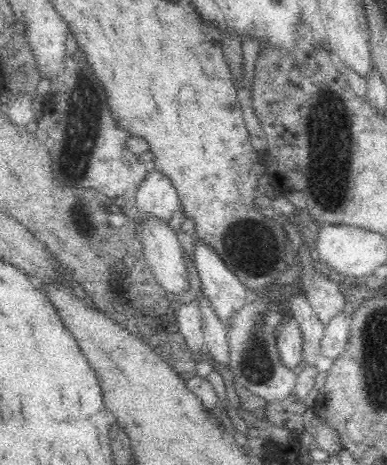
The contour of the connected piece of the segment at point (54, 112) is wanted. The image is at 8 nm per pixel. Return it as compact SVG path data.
M78 48L72 56L66 54L63 67L51 82L42 103L42 118L37 122L36 140L46 145L51 159L51 171L60 184L84 189L96 189L106 195L118 211L131 216L136 209L135 194L148 172L149 165L130 152L126 142L130 131L122 129L109 106L104 86Z

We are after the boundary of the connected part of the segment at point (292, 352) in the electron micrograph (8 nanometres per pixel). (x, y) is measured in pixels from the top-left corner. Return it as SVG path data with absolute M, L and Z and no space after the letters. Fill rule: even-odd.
M288 315L280 326L276 333L278 353L280 353L280 359L284 361L284 365L288 365L290 369L294 370L303 360L302 331L292 315Z

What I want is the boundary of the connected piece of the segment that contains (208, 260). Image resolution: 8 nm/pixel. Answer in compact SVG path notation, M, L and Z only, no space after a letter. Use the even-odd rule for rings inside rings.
M191 233L191 237L194 240L193 260L199 274L201 289L227 328L232 314L239 311L249 299L249 292L234 275L234 271L222 261L222 257L216 255L216 251L195 234Z

